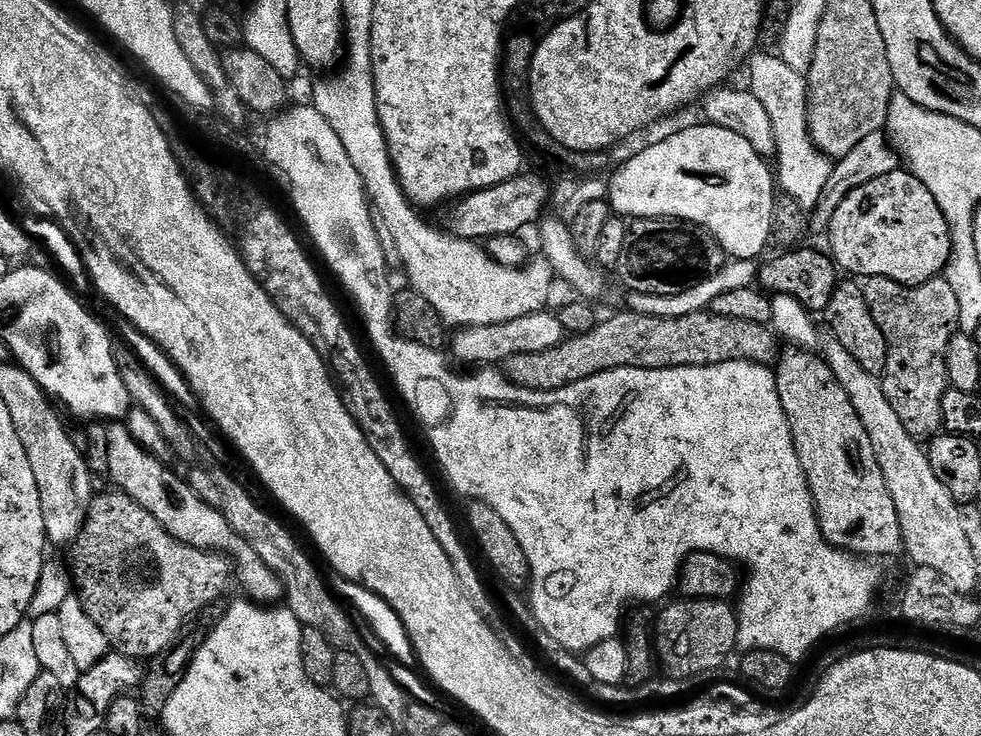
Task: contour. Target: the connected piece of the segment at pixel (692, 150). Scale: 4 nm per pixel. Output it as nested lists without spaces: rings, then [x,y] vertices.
[[[707,122],[699,123],[630,157],[613,174],[612,185],[606,193],[611,211],[617,217],[631,218],[633,221],[688,220],[705,228],[733,260],[756,260],[763,257],[764,247],[769,247],[772,239],[772,219],[778,195],[773,169],[769,161],[758,155],[754,146],[746,142],[746,138],[742,138],[742,134],[734,134],[734,130],[719,128]]]

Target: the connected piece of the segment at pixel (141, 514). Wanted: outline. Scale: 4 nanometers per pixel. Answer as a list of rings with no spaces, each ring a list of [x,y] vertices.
[[[119,490],[111,491],[112,492],[104,492],[101,496],[100,493],[93,495],[85,511],[84,525],[80,527],[76,543],[71,545],[70,548],[70,552],[72,552],[72,572],[70,570],[70,576],[74,581],[75,591],[80,591],[80,593],[78,593],[78,599],[81,606],[86,610],[90,622],[94,622],[94,626],[98,626],[98,630],[102,630],[102,634],[106,634],[109,645],[111,645],[115,651],[122,653],[123,656],[133,658],[141,658],[140,656],[152,656],[151,658],[156,658],[164,654],[164,651],[171,646],[172,639],[183,630],[184,623],[186,623],[195,612],[200,612],[203,608],[210,607],[211,604],[227,590],[228,580],[230,584],[230,561],[228,557],[223,554],[203,552],[200,548],[191,548],[182,542],[178,542],[169,532],[162,530],[158,518],[154,518],[154,514],[142,510],[142,506],[138,506],[138,502],[134,502],[126,493]]]

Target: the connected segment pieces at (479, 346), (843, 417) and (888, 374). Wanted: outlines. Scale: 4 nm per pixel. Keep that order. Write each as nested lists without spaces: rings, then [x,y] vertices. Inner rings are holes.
[[[552,310],[535,312],[529,316],[519,316],[505,324],[494,326],[478,326],[477,328],[462,328],[450,340],[451,355],[464,364],[472,366],[496,366],[509,360],[514,354],[534,354],[538,350],[557,348],[566,339],[566,333],[559,321],[557,313]]]
[[[789,347],[787,350],[781,351],[780,358],[774,365],[774,371],[776,374],[776,385],[778,386],[778,398],[782,398],[782,410],[786,410],[786,418],[794,438],[798,462],[806,474],[806,482],[812,495],[812,505],[816,507],[816,518],[820,523],[820,532],[824,535],[825,540],[833,548],[842,548],[845,552],[853,553],[860,558],[877,558],[876,556],[896,556],[898,554],[900,556],[904,552],[904,544],[894,501],[890,498],[889,490],[886,490],[885,479],[882,476],[881,467],[878,466],[877,459],[874,458],[869,435],[866,434],[866,429],[862,426],[862,421],[858,418],[858,413],[854,410],[854,405],[850,402],[849,395],[846,394],[845,390],[842,390],[841,383],[831,373],[830,366],[815,351],[804,351],[801,348]]]
[[[869,276],[863,281],[862,287],[870,314],[874,314],[874,322],[878,322],[878,330],[882,330],[888,343],[888,357],[882,369],[886,398],[902,420],[906,433],[920,442],[927,441],[942,428],[942,400],[950,385],[947,368],[940,368],[940,356],[946,356],[947,346],[960,326],[958,298],[954,290],[950,290],[950,282],[942,278],[928,280],[925,284],[899,284],[890,278]]]

